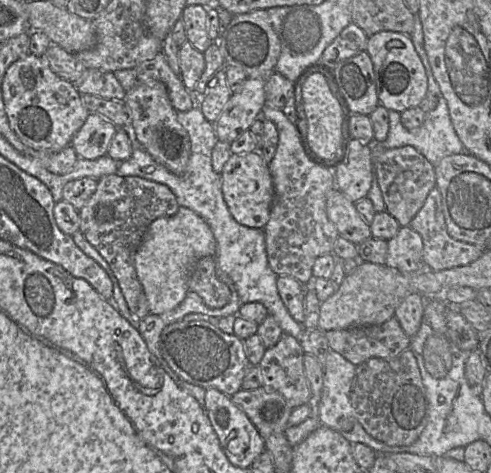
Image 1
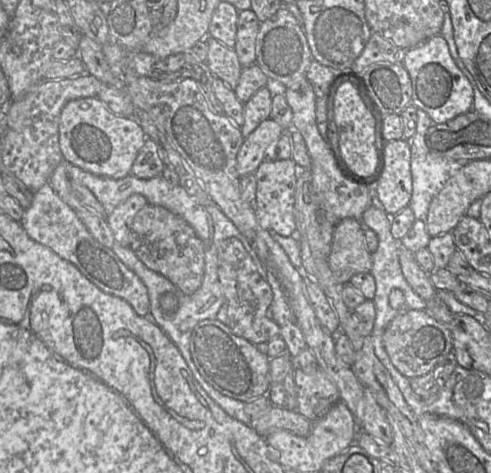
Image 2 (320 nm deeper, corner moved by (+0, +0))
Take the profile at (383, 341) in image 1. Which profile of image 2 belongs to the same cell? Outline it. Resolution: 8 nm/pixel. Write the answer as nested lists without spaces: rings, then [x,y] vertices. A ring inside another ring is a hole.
[[[409,310],[396,316],[385,329],[383,344],[392,364],[407,378],[427,374],[452,352],[449,329],[425,310]]]

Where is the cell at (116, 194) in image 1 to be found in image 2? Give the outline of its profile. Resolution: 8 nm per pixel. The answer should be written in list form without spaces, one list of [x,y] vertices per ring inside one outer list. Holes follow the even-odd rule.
[[[148,203],[135,215],[128,246],[150,270],[169,279],[184,295],[193,293],[204,274],[204,248],[194,229],[170,210]]]

